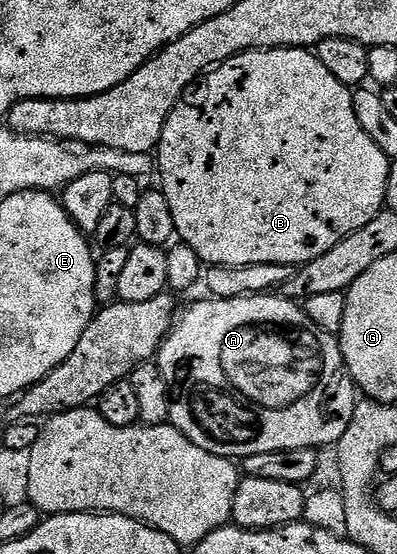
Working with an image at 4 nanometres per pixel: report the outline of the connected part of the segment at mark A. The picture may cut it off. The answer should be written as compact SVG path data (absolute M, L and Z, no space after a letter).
M264 293L261 295L238 295L232 299L217 299L214 297L206 297L200 303L195 303L187 312L180 314L176 318L170 333L167 334L167 338L163 340L161 346L159 346L159 354L157 356L157 362L161 373L165 377L165 381L171 388L171 418L169 420L170 426L176 427L182 435L189 441L193 441L193 445L197 445L201 449L205 449L209 453L214 455L220 455L222 459L230 459L232 461L242 461L247 458L251 458L254 455L261 454L277 454L279 452L288 451L310 451L312 449L320 449L319 447L327 447L330 445L338 444L341 436L345 433L345 429L349 429L349 421L353 417L354 409L357 404L357 388L355 382L351 380L351 375L347 371L347 366L343 360L343 354L339 348L339 340L332 332L321 329L317 326L311 318L307 316L306 310L296 300L287 299L282 293Z

